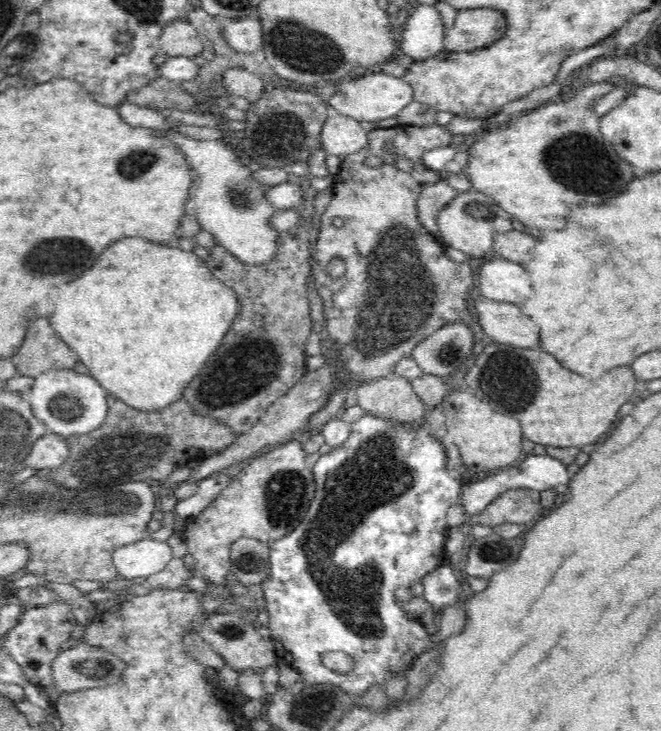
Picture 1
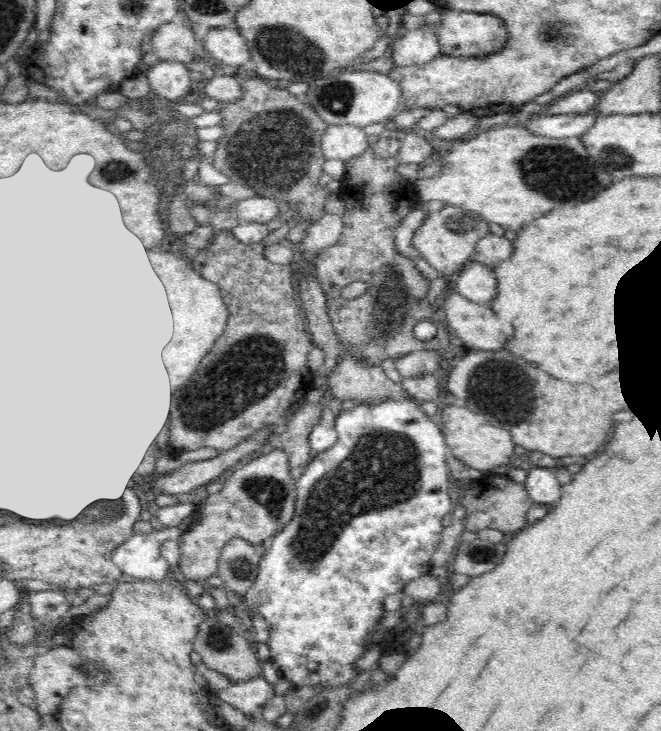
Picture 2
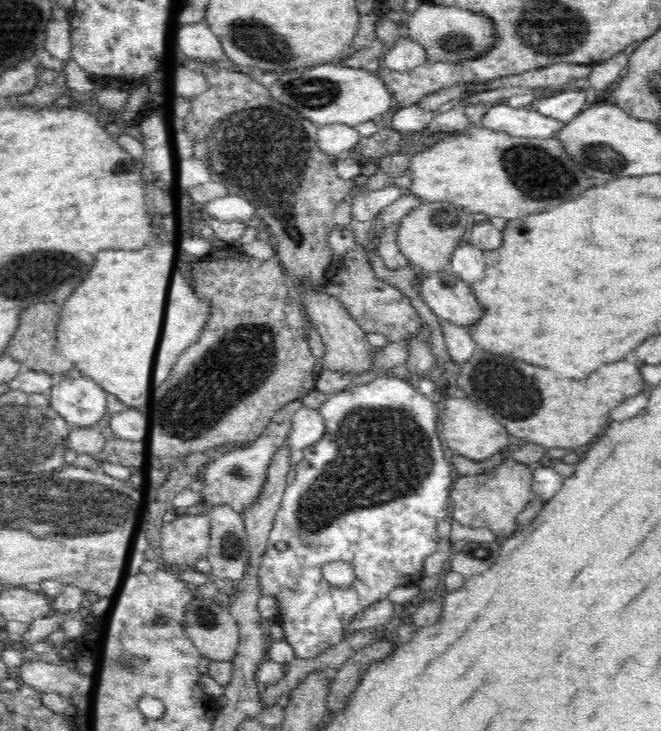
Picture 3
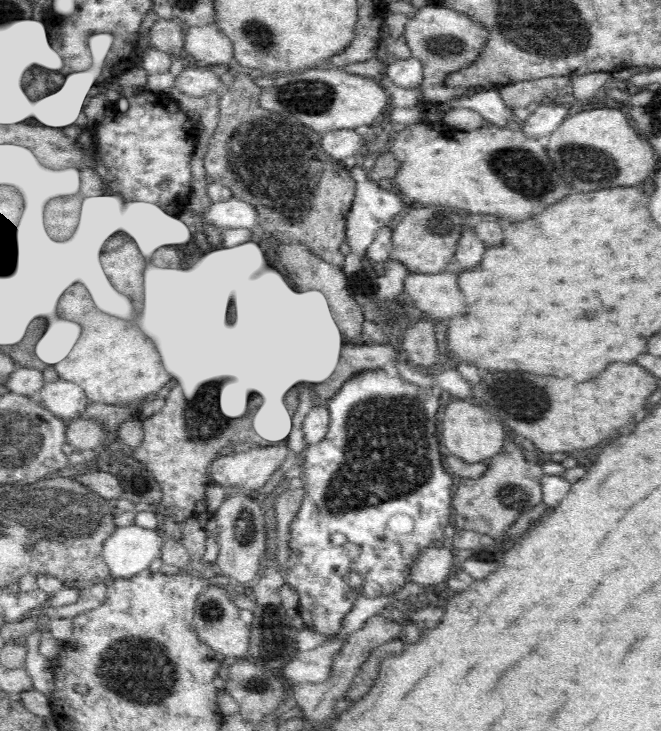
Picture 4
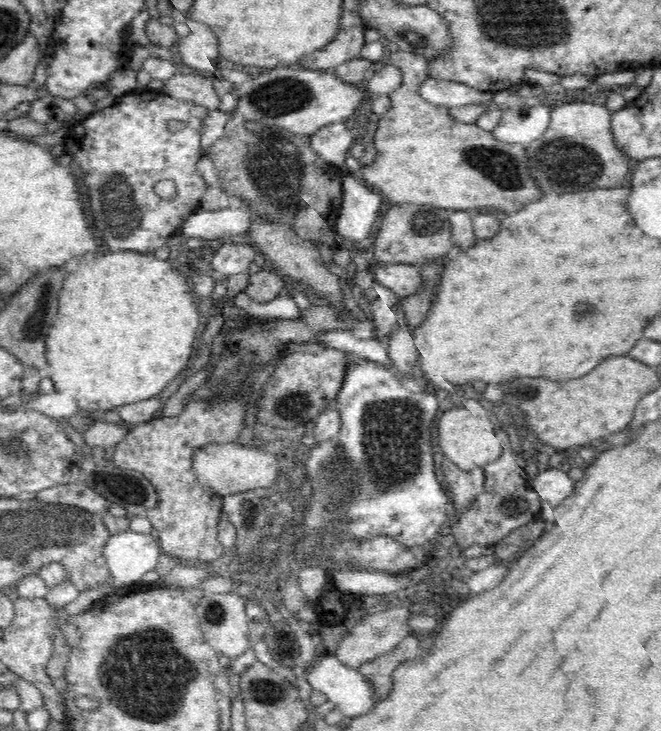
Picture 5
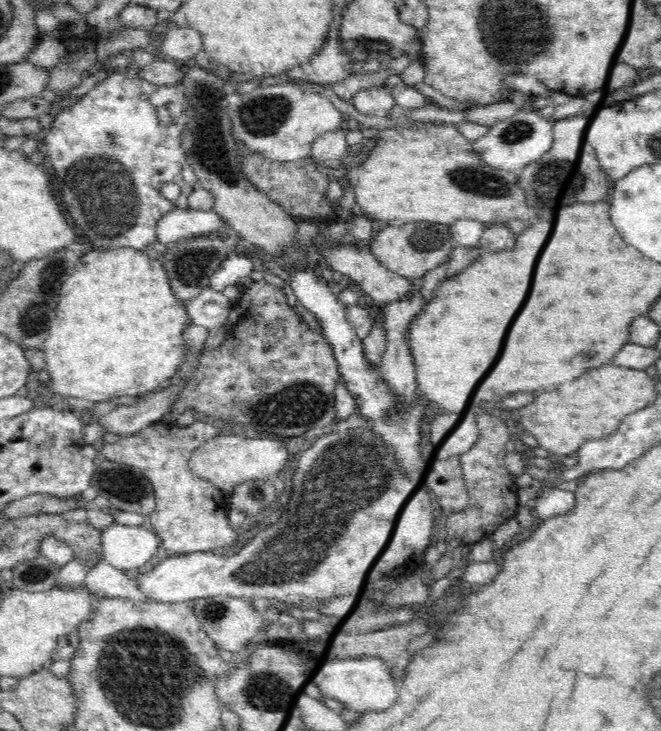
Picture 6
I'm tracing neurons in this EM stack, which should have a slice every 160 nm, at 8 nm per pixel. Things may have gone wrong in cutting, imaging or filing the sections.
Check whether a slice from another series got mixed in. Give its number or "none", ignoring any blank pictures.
none

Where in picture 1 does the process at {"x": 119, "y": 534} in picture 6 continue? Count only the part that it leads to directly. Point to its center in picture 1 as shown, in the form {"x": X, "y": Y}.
{"x": 146, "y": 558}

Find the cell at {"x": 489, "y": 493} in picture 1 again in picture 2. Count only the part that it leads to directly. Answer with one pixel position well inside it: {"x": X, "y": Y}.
{"x": 544, "y": 489}

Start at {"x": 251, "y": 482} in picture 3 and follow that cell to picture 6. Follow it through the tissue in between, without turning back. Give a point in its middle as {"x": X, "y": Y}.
{"x": 228, "y": 460}

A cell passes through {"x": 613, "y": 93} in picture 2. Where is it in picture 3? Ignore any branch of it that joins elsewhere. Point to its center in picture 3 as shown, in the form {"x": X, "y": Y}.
{"x": 633, "y": 94}

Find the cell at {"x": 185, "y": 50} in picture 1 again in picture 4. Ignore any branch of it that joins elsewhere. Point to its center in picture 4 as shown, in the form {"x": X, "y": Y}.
{"x": 165, "y": 36}

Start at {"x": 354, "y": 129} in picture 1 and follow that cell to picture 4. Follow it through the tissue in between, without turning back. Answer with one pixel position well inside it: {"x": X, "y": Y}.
{"x": 340, "y": 144}

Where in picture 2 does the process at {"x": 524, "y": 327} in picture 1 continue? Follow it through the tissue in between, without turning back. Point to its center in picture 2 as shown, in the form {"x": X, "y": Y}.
{"x": 470, "y": 321}

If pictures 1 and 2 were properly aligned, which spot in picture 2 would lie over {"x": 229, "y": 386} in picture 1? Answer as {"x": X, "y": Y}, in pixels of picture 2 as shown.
{"x": 225, "y": 388}

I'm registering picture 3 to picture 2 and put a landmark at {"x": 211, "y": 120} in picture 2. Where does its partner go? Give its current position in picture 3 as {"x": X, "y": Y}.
{"x": 196, "y": 113}

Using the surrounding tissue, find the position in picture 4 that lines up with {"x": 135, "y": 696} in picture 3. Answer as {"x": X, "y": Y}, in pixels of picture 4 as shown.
{"x": 150, "y": 697}

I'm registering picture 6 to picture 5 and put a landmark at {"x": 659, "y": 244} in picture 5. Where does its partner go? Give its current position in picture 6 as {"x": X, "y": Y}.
{"x": 653, "y": 251}

